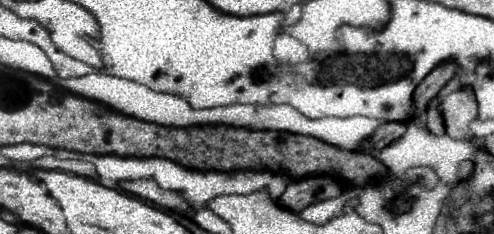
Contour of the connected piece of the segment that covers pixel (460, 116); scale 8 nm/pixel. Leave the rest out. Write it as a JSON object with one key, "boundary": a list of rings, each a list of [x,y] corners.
{"boundary":[[[468,88],[454,90],[450,96],[446,96],[446,100],[440,104],[440,112],[448,136],[453,139],[464,140],[466,134],[470,134],[471,131],[468,126],[471,121],[478,117],[476,104],[477,102],[472,98]]]}

